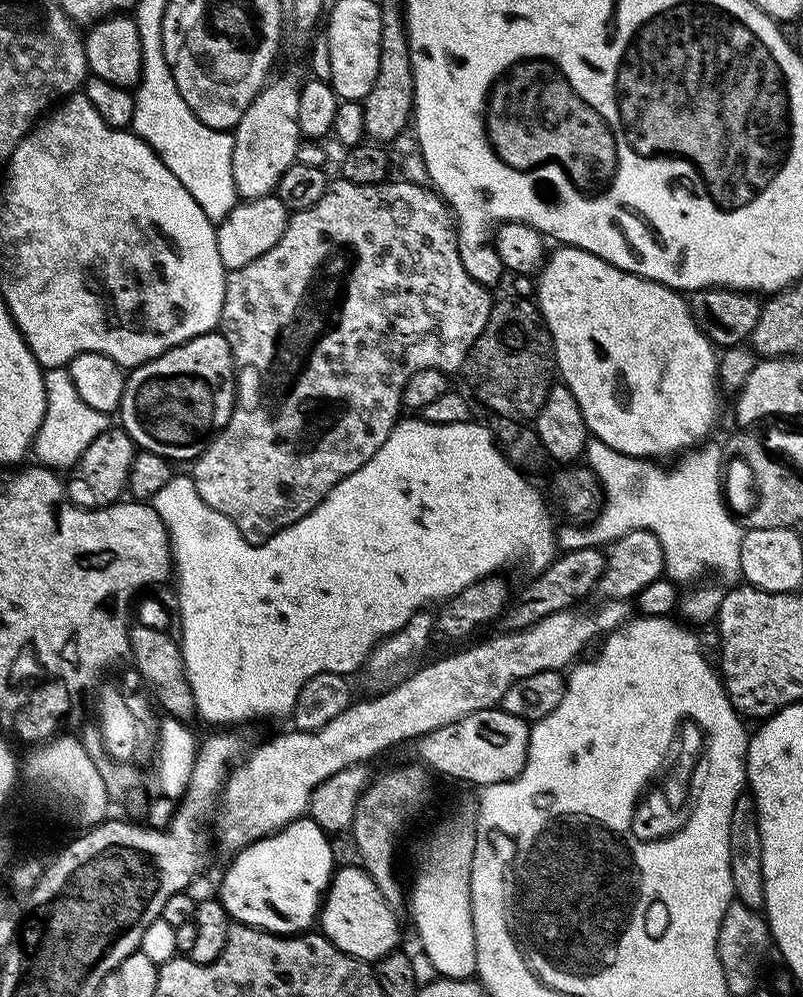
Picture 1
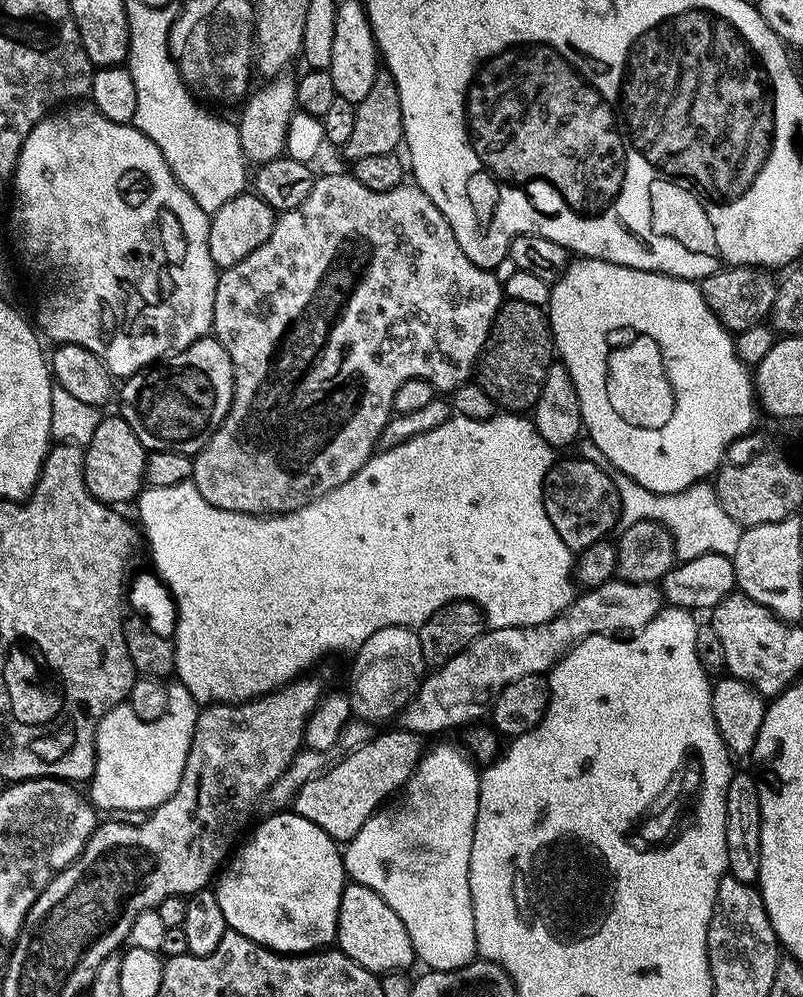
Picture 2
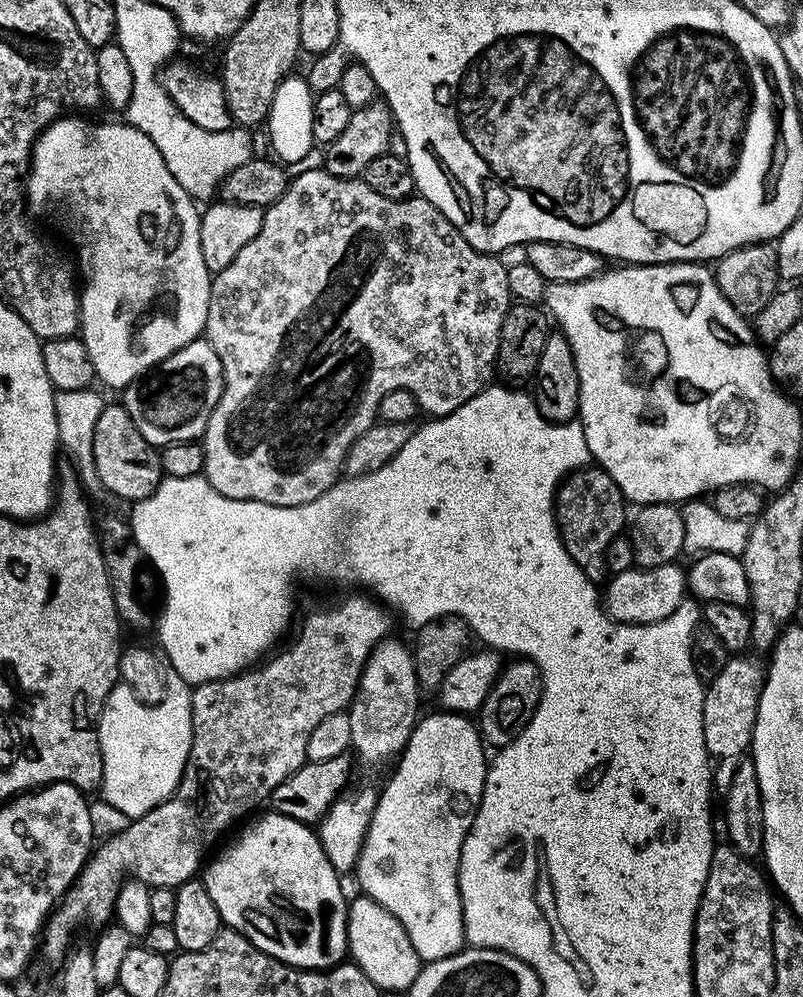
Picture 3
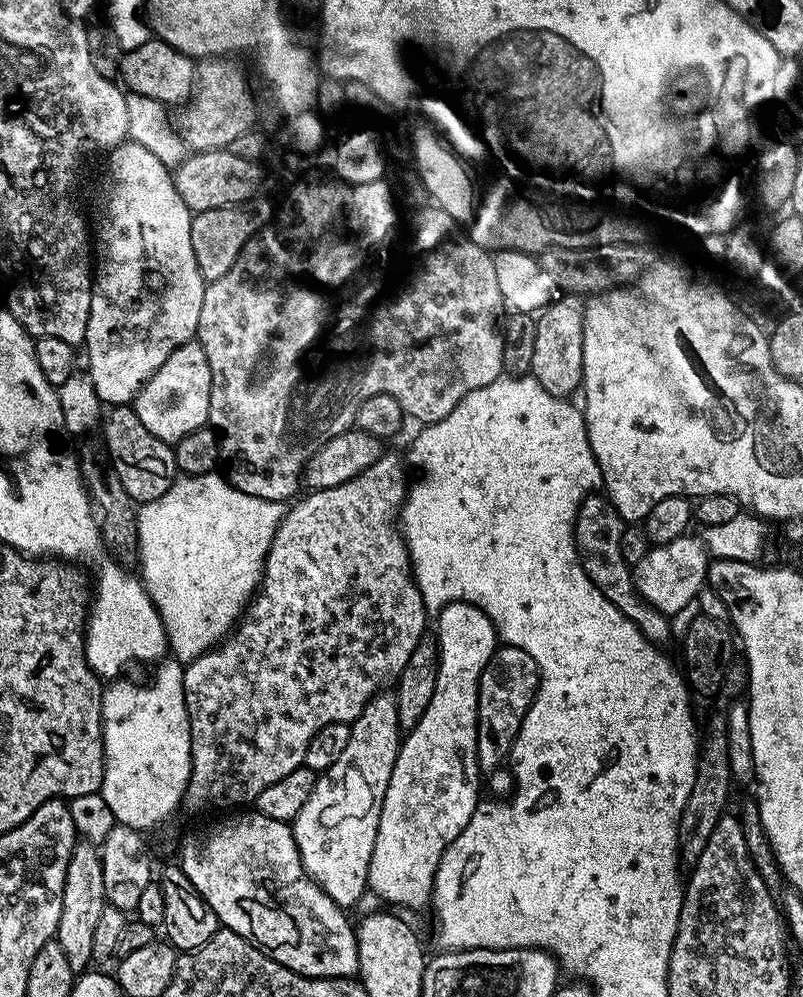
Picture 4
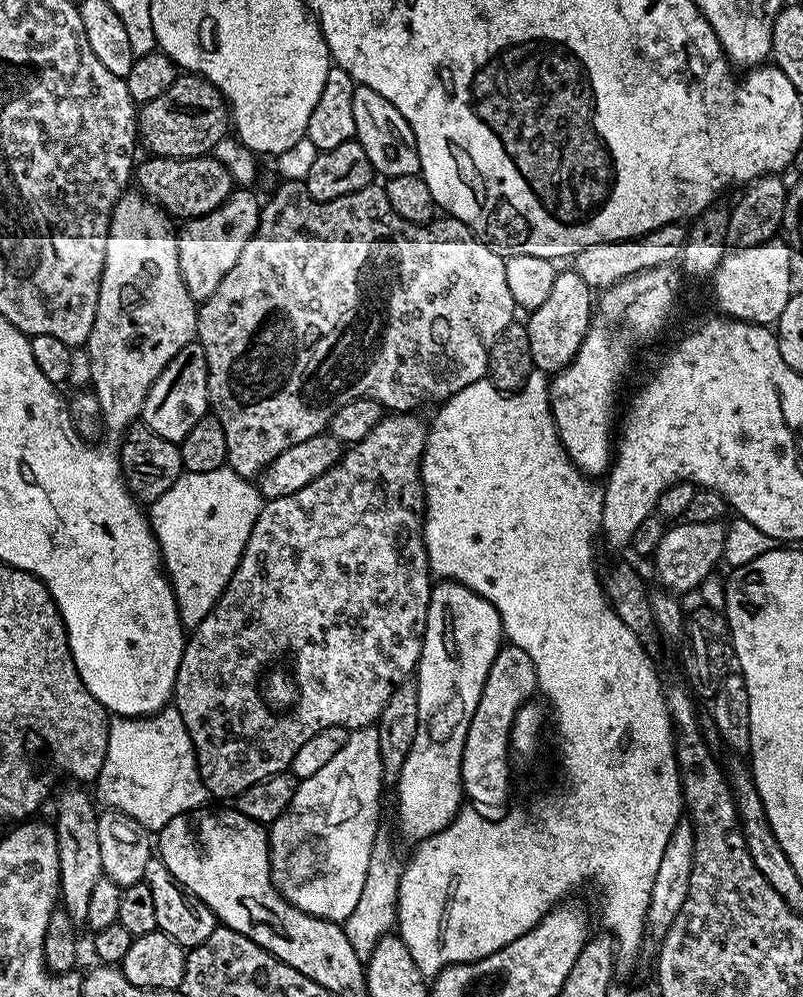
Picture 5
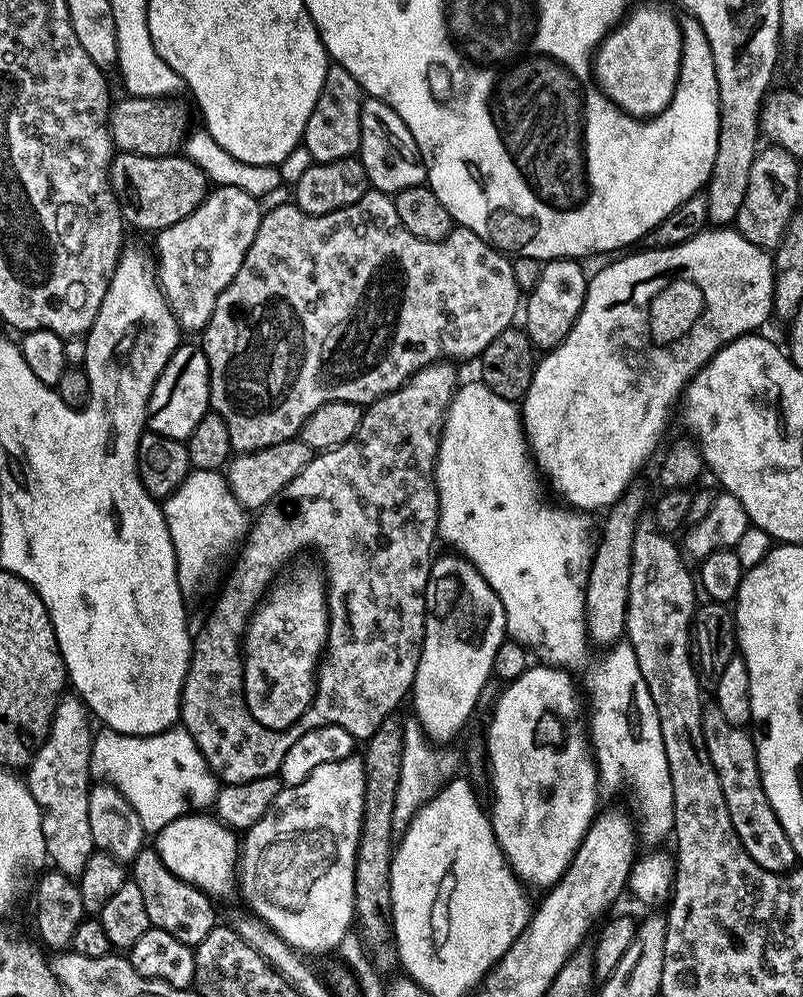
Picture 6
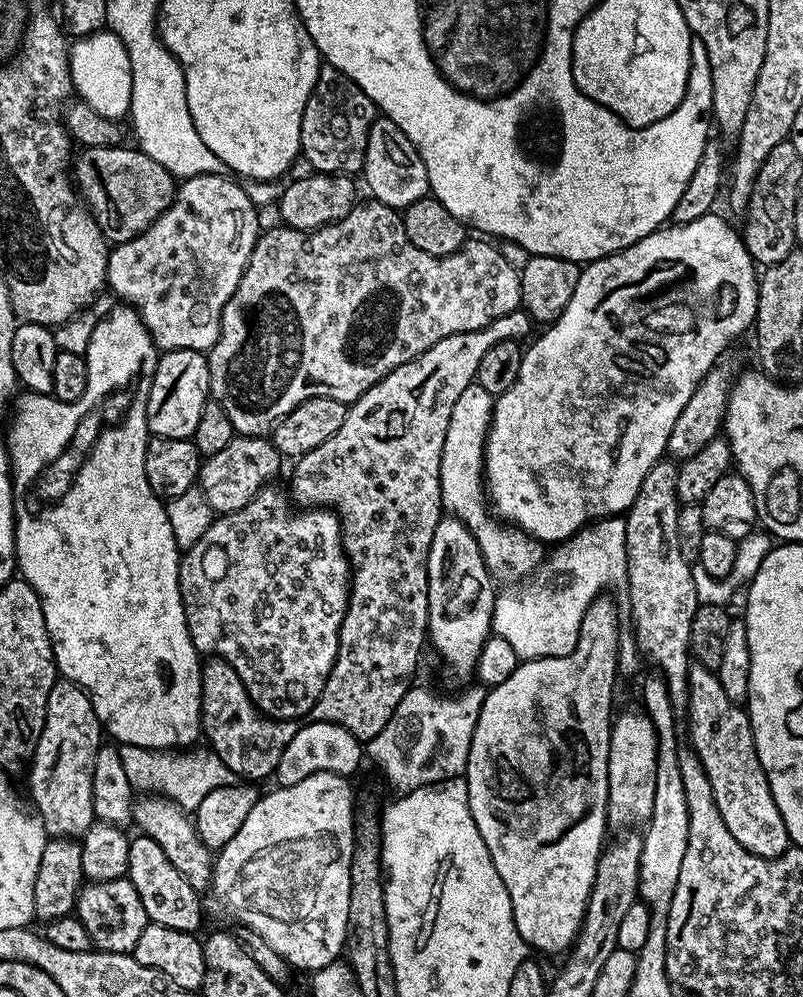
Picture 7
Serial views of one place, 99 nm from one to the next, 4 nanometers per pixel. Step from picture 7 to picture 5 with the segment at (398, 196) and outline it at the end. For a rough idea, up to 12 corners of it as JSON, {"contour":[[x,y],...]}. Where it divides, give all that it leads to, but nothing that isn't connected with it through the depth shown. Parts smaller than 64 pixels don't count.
{"contour":[[354,90],[355,139],[381,177],[417,175],[412,128],[378,90]]}

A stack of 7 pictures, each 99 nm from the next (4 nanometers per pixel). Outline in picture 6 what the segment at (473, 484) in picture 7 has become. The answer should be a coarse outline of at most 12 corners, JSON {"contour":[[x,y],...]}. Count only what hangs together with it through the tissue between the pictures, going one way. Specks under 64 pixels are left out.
{"contour":[[461,383],[439,539],[507,635],[575,670],[593,517],[554,508],[521,409]]}

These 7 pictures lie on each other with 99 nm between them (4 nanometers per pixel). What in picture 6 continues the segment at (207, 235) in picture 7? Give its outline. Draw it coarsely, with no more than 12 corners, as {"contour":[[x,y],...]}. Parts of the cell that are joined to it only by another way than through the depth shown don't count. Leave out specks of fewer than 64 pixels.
{"contour":[[216,186],[155,233],[181,329],[208,327],[258,234],[261,201]]}

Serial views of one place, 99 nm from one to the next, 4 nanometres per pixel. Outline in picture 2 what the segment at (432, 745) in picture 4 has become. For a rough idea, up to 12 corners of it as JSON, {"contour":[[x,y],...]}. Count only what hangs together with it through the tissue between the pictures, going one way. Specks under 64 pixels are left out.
{"contour":[[431,745],[342,848],[434,972],[478,956],[480,772]]}

